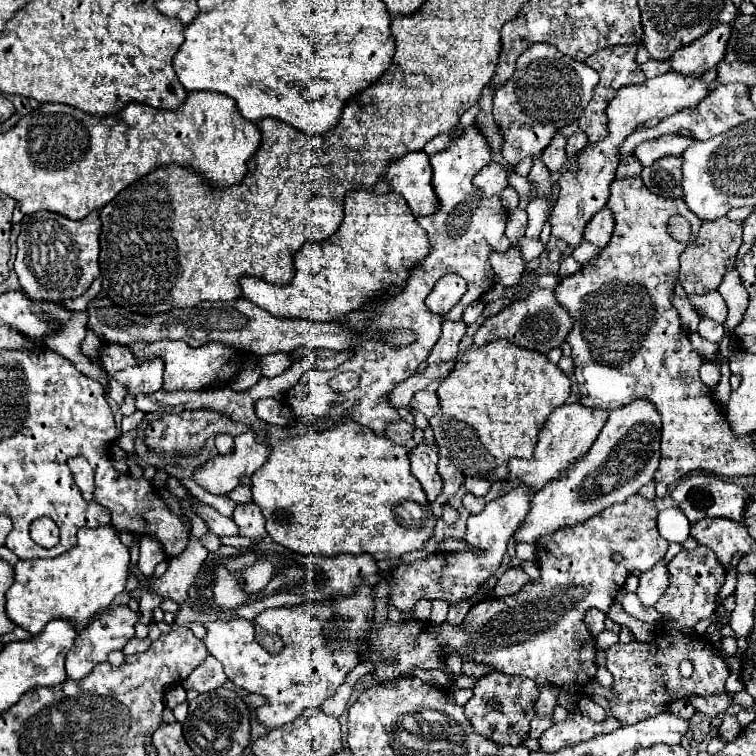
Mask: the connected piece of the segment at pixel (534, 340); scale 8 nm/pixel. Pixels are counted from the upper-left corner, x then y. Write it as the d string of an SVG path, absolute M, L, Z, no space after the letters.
M536 289L524 299L518 299L506 309L502 309L498 315L488 317L476 331L474 343L482 347L494 339L508 339L520 347L526 347L538 353L548 353L550 349L558 349L566 341L570 329L572 329L572 317L568 315L566 307L560 307L560 303L556 303L554 291Z

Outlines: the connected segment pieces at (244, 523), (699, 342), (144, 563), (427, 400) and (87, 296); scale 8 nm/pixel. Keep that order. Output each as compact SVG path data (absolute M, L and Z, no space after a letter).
M256 503L238 505L232 519L238 525L238 535L240 537L248 537L248 539L266 537L266 529L264 529L266 519L264 519L264 515L262 515L262 511Z
M690 333L690 341L692 341L694 349L696 349L704 359L710 359L710 357L718 351L718 345L716 345L716 343L710 343L710 341L702 339L698 333Z
M144 535L140 541L140 559L138 559L138 569L150 577L154 573L154 567L164 559L164 551L160 551L160 543L156 539Z
M424 389L424 391L418 391L418 393L412 397L410 407L412 407L414 411L420 411L420 413L422 413L424 417L428 417L428 419L440 411L438 397L436 397L434 393L426 391L426 389Z
M85 292L80 297L74 299L68 299L62 302L62 305L71 311L79 312L87 308L88 303L93 300L98 293L87 293Z

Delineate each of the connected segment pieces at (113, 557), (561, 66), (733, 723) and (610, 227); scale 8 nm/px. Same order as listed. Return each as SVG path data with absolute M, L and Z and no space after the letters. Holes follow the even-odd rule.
M112 525L80 529L78 545L60 557L18 561L14 565L14 585L6 591L6 615L14 625L34 637L40 635L52 619L70 619L78 631L94 615L110 607L114 597L126 589L128 563L128 547L122 545Z
M534 43L520 59L516 59L516 71L504 87L494 93L494 117L504 135L502 155L510 165L520 163L526 157L538 157L550 139L566 125L576 123L584 107L592 99L592 91L598 83L598 73L586 63L576 63L562 55L556 47ZM530 107L540 107L542 121L528 115Z
M726 713L724 715L724 719L722 719L722 723L720 723L720 727L718 727L718 733L720 733L720 739L722 741L732 741L738 733L740 733L740 723L738 723L738 719L734 717L734 715L730 715L730 713Z
M604 207L588 223L588 227L584 231L584 239L598 247L606 247L612 237L612 231L614 231L614 215L608 207Z

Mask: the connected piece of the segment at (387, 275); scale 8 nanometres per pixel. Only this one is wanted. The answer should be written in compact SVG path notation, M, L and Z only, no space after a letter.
M352 191L344 199L344 221L340 229L326 241L308 243L298 249L296 253L296 277L290 285L278 287L254 277L240 279L242 297L256 303L258 307L266 309L276 317L288 319L310 319L310 321L334 321L342 319L352 311L370 305L374 299L388 295L392 287L404 287L410 271L424 263L430 253L430 241L426 231L416 223L410 207L402 199L402 195L388 191L388 193L374 193L374 191Z

